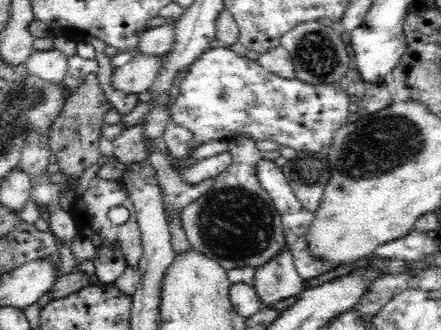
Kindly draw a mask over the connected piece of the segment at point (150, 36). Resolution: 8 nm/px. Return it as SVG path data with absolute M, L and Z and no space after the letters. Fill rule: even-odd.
M165 23L143 31L135 50L145 56L166 55L175 46L174 38L176 38L175 23Z

